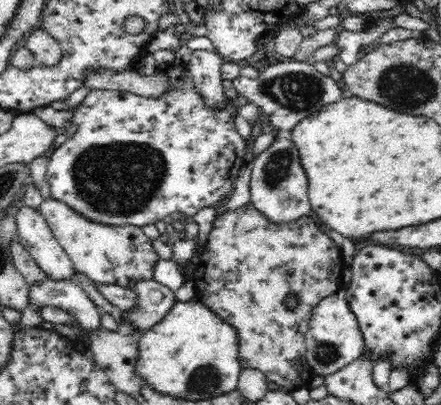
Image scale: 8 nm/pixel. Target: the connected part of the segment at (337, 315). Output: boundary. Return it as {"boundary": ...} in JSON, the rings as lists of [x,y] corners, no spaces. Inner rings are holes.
{"boundary":[[[340,288],[332,296],[323,298],[313,308],[305,343],[307,363],[316,375],[334,374],[363,355],[364,337],[357,318],[348,304],[344,288]]]}

